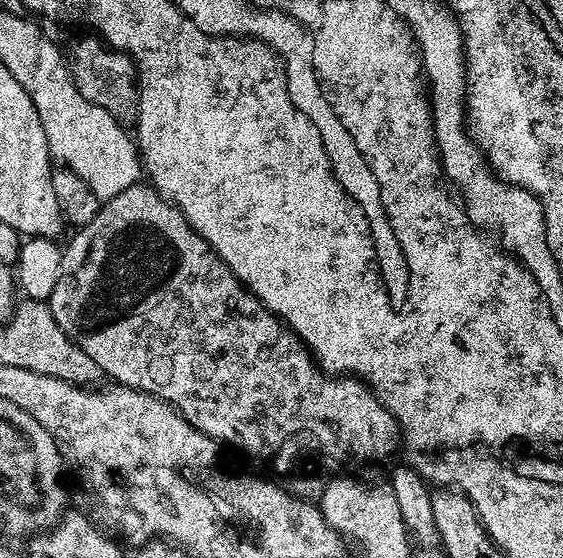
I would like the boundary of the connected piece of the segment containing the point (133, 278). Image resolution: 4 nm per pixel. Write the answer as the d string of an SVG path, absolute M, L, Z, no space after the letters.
M139 184L132 188L124 188L124 192L120 192L120 196L112 196L111 198L105 199L105 201L99 205L96 216L94 216L88 224L84 224L82 227L75 229L73 233L74 239L71 240L70 247L67 245L62 251L60 276L58 277L56 288L52 292L52 296L48 299L48 305L50 311L54 313L56 324L60 324L60 328L64 328L66 335L71 338L81 350L88 352L88 356L92 356L92 360L96 360L96 364L102 369L103 375L105 375L107 379L113 380L115 383L124 386L131 386L133 390L142 390L145 394L153 394L155 398L162 399L166 405L174 407L174 409L177 410L191 426L196 427L200 432L204 432L208 437L213 438L222 444L227 442L230 446L239 446L252 461L259 462L259 464L267 470L265 473L270 476L273 474L294 474L294 470L302 470L302 466L298 466L298 462L306 462L304 476L313 479L321 472L321 470L334 470L330 472L338 472L341 471L338 470L341 466L346 466L349 462L382 462L394 449L399 449L400 431L398 429L398 421L395 420L394 414L388 412L388 408L383 406L382 401L374 395L373 390L371 390L365 382L353 376L335 376L326 373L326 371L314 361L314 355L311 351L307 350L306 343L299 340L297 334L295 334L289 326L285 325L281 318L276 317L276 315L265 306L261 298L251 294L250 291L242 285L242 281L240 281L240 279L238 279L237 276L223 264L222 258L215 252L214 247L208 245L208 243L206 243L202 237L191 228L190 221L178 211L178 208L173 206L164 195L159 194L153 186L149 184Z

